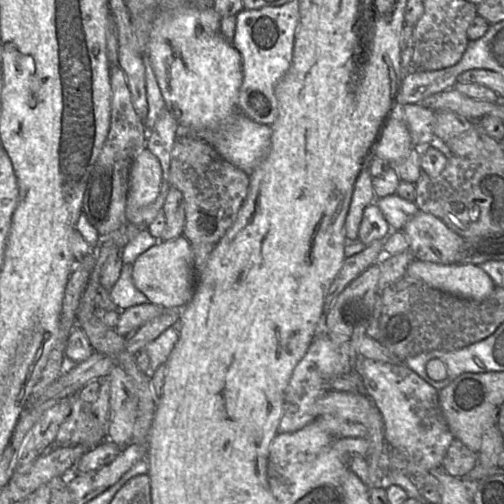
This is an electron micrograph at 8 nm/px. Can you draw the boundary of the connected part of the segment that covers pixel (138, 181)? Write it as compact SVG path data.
M143 148L131 167L127 202L134 208L152 204L160 193L161 183L159 160L148 149Z

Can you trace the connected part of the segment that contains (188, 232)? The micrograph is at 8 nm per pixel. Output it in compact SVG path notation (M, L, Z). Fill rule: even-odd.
M179 136L171 152L169 185L178 189L185 202L183 236L191 243L217 245L233 225L247 194L250 176L222 158L208 142Z

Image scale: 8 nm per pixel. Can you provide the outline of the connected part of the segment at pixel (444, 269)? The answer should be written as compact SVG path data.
M414 259L408 265L406 276L421 280L440 291L469 300L482 300L496 287L491 277L479 265L442 265Z

